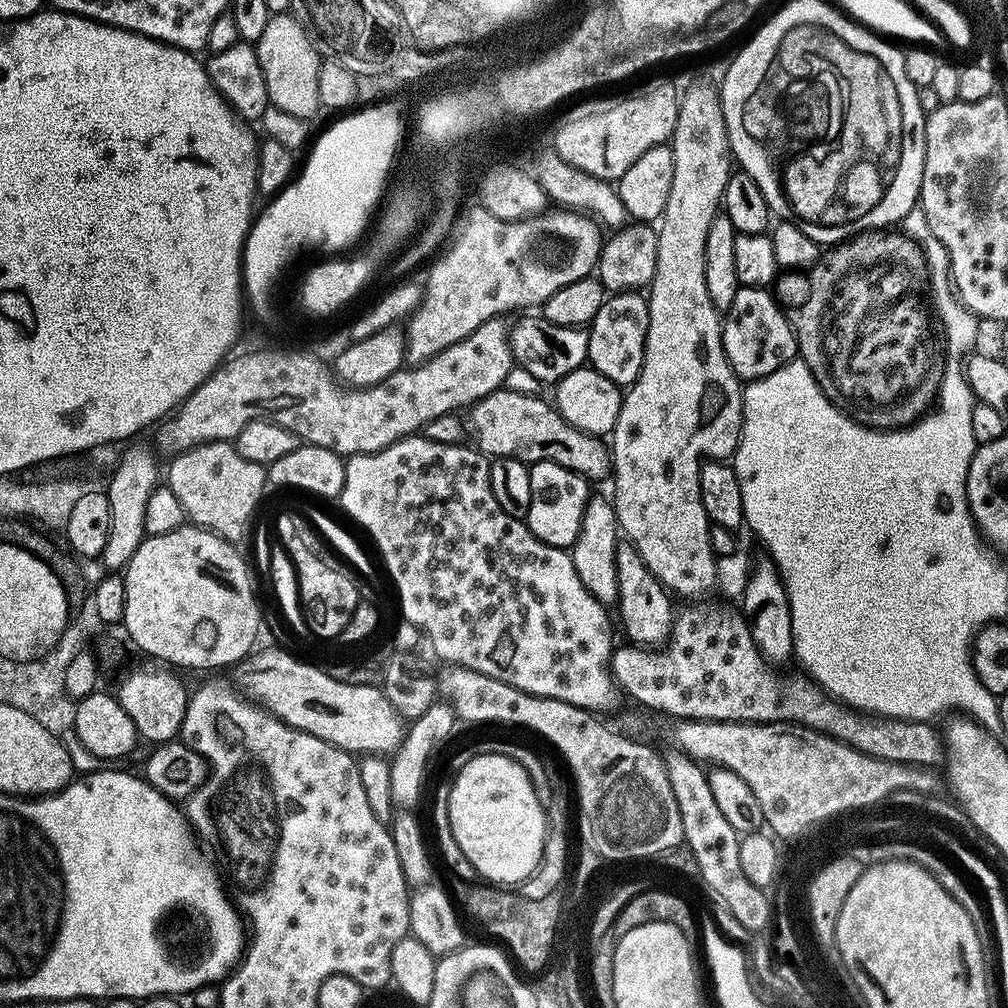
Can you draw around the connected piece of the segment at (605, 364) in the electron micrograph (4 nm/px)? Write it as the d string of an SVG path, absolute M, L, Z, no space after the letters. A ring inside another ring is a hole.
M622 291L607 297L588 326L587 361L601 376L621 388L629 387L640 373L647 332L647 299L635 291Z

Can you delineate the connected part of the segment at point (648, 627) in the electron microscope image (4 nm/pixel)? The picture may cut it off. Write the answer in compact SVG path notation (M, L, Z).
M627 542L617 543L614 548L614 583L620 620L625 630L636 639L633 641L663 645L672 631L674 607L668 601L669 593L664 585L653 576L635 548Z

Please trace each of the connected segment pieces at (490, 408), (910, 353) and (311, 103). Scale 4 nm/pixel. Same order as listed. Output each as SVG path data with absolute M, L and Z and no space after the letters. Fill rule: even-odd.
M497 390L471 405L466 412L467 423L472 423L480 435L479 451L488 458L511 458L529 466L552 460L589 482L609 479L612 471L609 445L601 437L570 426L549 401L547 404L540 399L539 395Z
M879 230L860 234L855 237L857 240L849 239L823 257L832 264L832 272L844 278L842 294L835 296L834 301L835 307L840 307L840 313L824 315L821 333L810 331L798 340L799 359L814 374L828 401L867 428L881 430L915 424L935 405L940 394L940 380L946 375L940 344L928 336L929 309L924 309L916 297L916 292L925 291L928 278L924 254L910 236L899 235ZM860 316L869 316L868 328L860 324Z
M292 14L269 15L266 30L262 30L262 38L255 41L254 47L262 66L262 78L266 78L269 105L307 121L321 107L318 72L322 57L303 24Z

